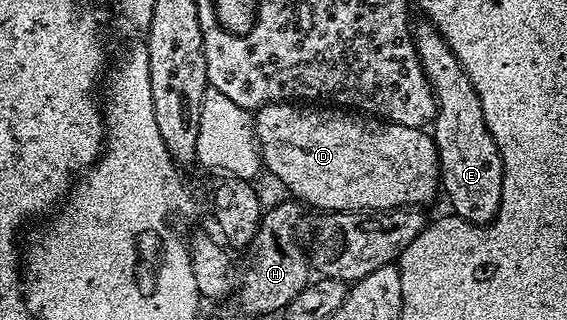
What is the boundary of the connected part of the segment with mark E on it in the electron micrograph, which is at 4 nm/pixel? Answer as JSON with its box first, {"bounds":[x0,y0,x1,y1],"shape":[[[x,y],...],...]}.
{"bounds":[412,22,503,224],"shape":[[[421,22],[421,25],[412,29],[413,45],[417,57],[425,71],[425,77],[433,88],[433,97],[437,99],[437,117],[431,125],[431,135],[437,147],[437,156],[441,159],[440,187],[443,196],[449,199],[452,215],[463,218],[472,224],[489,224],[497,217],[499,202],[503,198],[503,162],[501,152],[495,146],[495,138],[491,138],[491,130],[487,130],[485,111],[479,106],[479,94],[475,94],[475,86],[471,78],[463,70],[463,66],[455,58],[453,50],[439,34],[435,24]]]}

